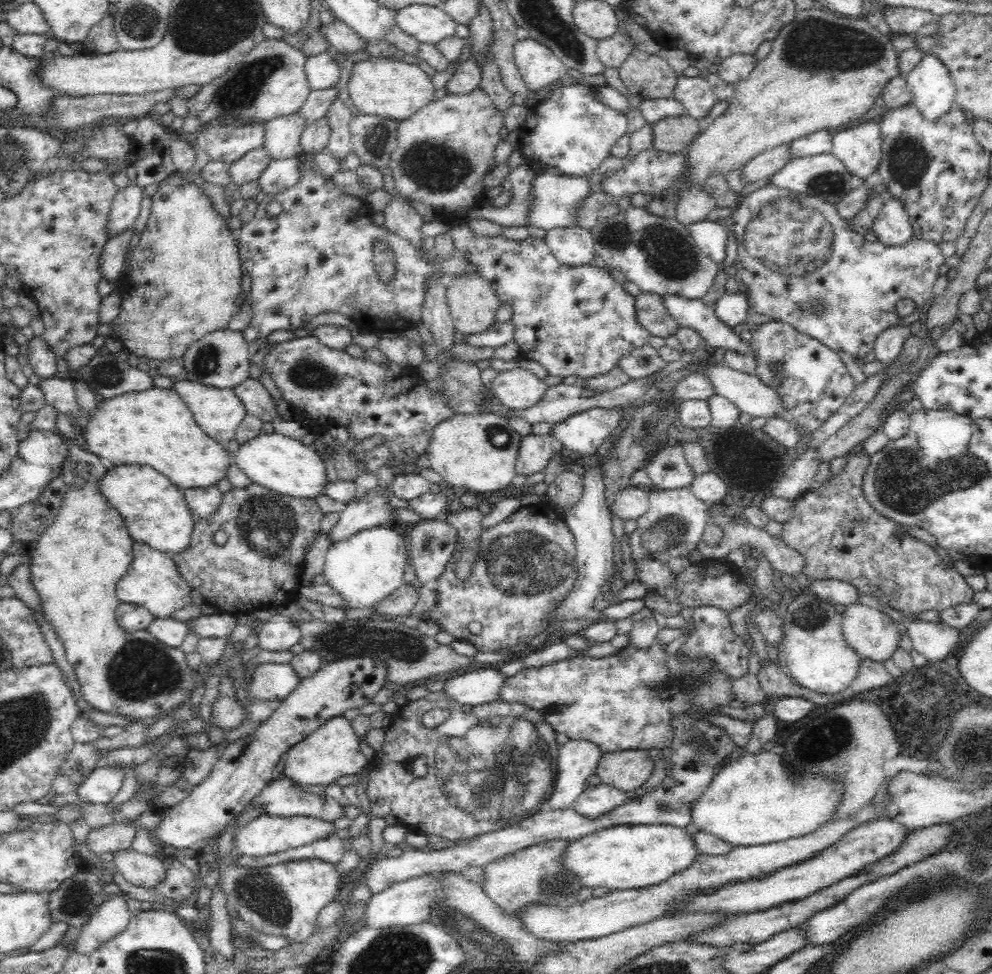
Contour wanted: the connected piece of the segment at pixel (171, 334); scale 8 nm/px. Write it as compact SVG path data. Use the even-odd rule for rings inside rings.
M175 171L159 183L151 201L151 214L138 245L131 252L131 269L127 274L128 295L134 304L134 312L124 312L110 324L114 336L131 353L137 357L146 356L151 361L164 361L166 358L181 358L195 340L229 325L239 309L236 298L241 293L243 272L239 250L226 219L218 214L199 186ZM172 304L196 306L174 308Z

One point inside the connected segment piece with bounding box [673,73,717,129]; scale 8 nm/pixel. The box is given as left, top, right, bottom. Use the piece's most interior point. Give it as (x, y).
(695, 93)

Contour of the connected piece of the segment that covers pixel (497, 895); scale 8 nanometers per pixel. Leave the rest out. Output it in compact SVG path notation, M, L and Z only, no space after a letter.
M547 840L521 848L508 856L483 866L484 880L481 887L492 902L507 914L517 915L522 908L534 904L567 907L567 896L579 894L583 884L561 864L568 840Z

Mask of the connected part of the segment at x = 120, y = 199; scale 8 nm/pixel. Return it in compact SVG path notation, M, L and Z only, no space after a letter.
M135 185L118 190L114 196L110 218L108 218L109 238L114 238L114 236L126 232L135 224L143 198L143 189Z

